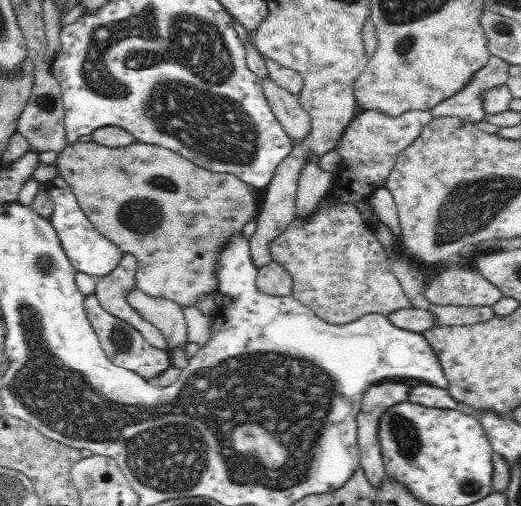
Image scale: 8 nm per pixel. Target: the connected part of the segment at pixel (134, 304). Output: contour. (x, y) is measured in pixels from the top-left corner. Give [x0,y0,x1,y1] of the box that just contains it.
[125,285,187,349]

